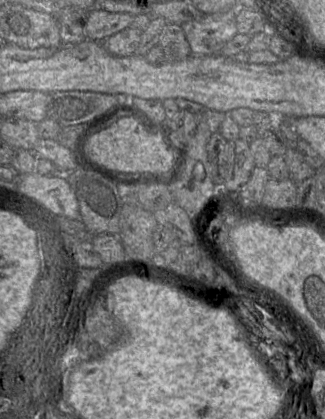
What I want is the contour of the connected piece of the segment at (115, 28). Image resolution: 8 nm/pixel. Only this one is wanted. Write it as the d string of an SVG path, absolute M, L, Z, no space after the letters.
M94 7L88 11L86 36L90 40L102 42L108 37L130 27L134 16L124 12L110 12Z

